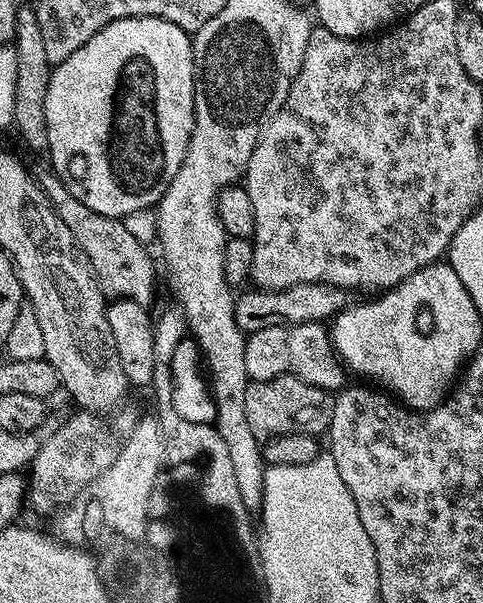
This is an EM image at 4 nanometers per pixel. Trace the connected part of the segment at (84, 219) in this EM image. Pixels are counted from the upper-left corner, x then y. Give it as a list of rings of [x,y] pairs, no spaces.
[[[45,168],[39,174],[43,192],[49,197],[50,204],[55,208],[59,220],[67,224],[67,232],[77,242],[77,247],[89,261],[89,267],[101,286],[101,293],[106,299],[126,298],[135,300],[140,306],[148,307],[153,298],[153,289],[157,286],[157,270],[153,267],[153,258],[148,254],[146,243],[135,240],[131,232],[127,232],[124,221],[120,218],[108,218],[99,212],[91,212],[83,200],[75,200],[61,179],[52,169]]]

